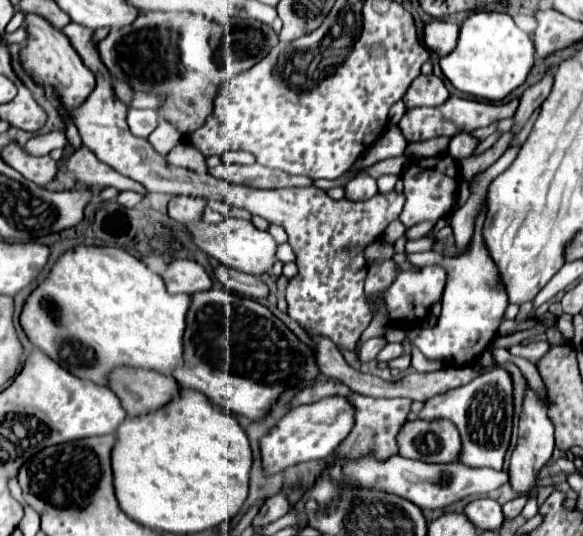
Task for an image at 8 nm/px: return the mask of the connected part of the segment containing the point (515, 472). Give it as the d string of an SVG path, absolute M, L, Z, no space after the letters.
M531 387L525 389L523 395L523 409L521 409L521 417L519 417L519 435L517 435L517 443L515 449L511 453L511 465L509 465L509 479L515 491L531 491L535 485L535 477L537 471L551 459L551 453L555 449L555 437L553 437L553 423L547 415L549 411L549 397L545 395L543 399L539 397L539 393Z

